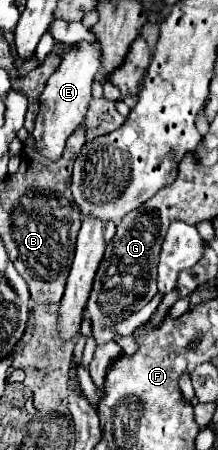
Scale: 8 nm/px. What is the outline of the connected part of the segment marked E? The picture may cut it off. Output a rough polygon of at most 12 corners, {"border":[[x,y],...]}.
{"border":[[75,42],[47,80],[35,146],[49,158],[85,120],[99,46]]}

